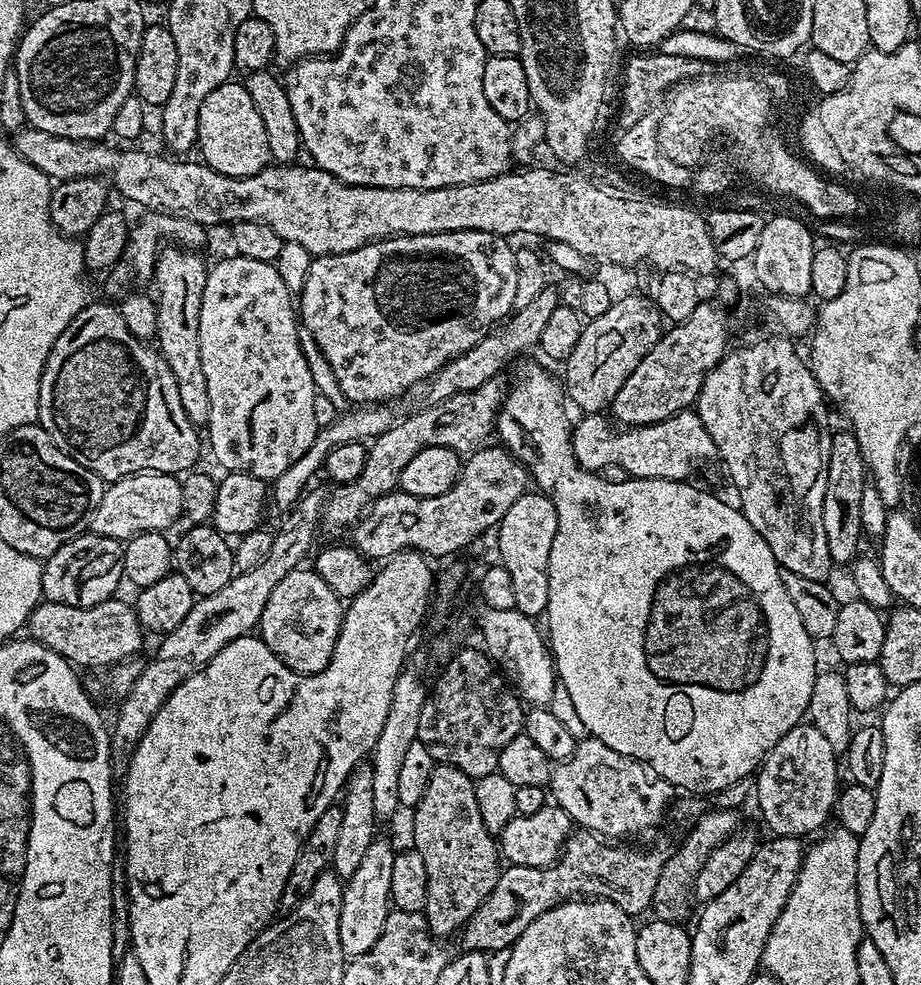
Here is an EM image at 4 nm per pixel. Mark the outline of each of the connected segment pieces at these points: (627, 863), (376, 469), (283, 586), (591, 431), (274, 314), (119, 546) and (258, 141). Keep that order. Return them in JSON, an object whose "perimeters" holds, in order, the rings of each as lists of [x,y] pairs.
{"perimeters":[[[[576,830],[568,837],[564,851],[550,867],[527,868],[517,864],[505,867],[494,890],[490,890],[490,894],[464,925],[462,937],[468,943],[465,945],[474,952],[503,953],[512,947],[522,930],[534,922],[534,918],[573,898],[609,900],[626,915],[639,918],[644,911],[652,908],[658,874],[662,874],[662,866],[668,860],[669,853],[624,847],[628,846],[620,842],[609,842],[595,832]]],[[[497,378],[486,382],[482,386],[478,386],[478,390],[454,394],[437,404],[420,406],[417,412],[410,413],[405,420],[397,419],[382,435],[375,437],[368,448],[366,466],[362,466],[360,477],[349,484],[333,487],[331,489],[333,491],[332,496],[330,492],[330,495],[325,499],[324,513],[320,519],[320,532],[323,535],[336,536],[332,538],[343,537],[340,535],[344,531],[345,535],[355,525],[356,521],[368,511],[373,500],[377,500],[379,496],[384,496],[388,492],[394,492],[399,489],[402,470],[406,470],[406,465],[414,459],[414,454],[422,454],[422,450],[426,450],[430,446],[446,446],[461,454],[471,453],[473,450],[481,447],[487,441],[484,439],[488,435],[490,437],[493,435],[496,426],[496,415],[499,414],[500,408],[504,405],[506,384],[505,381],[504,384],[502,381],[503,379]]],[[[301,566],[286,574],[286,578],[274,586],[274,594],[270,594],[266,610],[262,610],[258,635],[290,670],[312,676],[332,663],[344,610],[340,597],[326,586],[326,582],[322,582],[320,575],[311,567]]],[[[695,410],[637,428],[617,426],[604,414],[584,414],[579,418],[572,429],[571,445],[576,461],[590,472],[603,473],[606,466],[622,466],[632,478],[687,481],[691,477],[688,475],[698,471],[700,464],[715,461],[718,456],[714,438],[710,438]]],[[[230,254],[225,260],[214,263],[208,269],[206,286],[202,290],[202,310],[198,318],[198,346],[202,346],[202,371],[206,373],[206,390],[210,390],[210,414],[206,425],[206,440],[212,443],[212,452],[218,463],[228,472],[249,472],[254,478],[271,482],[282,474],[282,470],[290,470],[306,450],[314,442],[318,431],[314,422],[314,398],[318,395],[316,383],[310,374],[310,366],[306,366],[306,358],[300,345],[301,325],[298,323],[298,312],[294,307],[293,293],[288,291],[286,282],[282,282],[282,274],[278,274],[275,263],[254,261],[253,258]]],[[[95,534],[76,536],[53,556],[43,561],[43,599],[53,604],[69,604],[75,608],[92,608],[113,595],[116,583],[124,580],[124,544],[114,538]]],[[[240,82],[223,84],[218,90],[206,94],[206,102],[202,102],[202,110],[198,113],[196,143],[199,159],[218,174],[249,176],[258,174],[270,164],[262,117],[258,110],[254,110],[254,102]]]]}

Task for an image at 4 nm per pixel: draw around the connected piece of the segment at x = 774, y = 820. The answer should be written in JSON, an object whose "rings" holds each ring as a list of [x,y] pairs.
{"rings":[[[801,722],[785,734],[764,757],[758,771],[754,776],[754,796],[760,799],[760,812],[768,823],[769,833],[772,836],[798,836],[807,838],[811,832],[816,832],[828,816],[833,815],[838,795],[838,783],[836,784],[836,760],[838,754],[826,742],[825,736],[811,724]]]}

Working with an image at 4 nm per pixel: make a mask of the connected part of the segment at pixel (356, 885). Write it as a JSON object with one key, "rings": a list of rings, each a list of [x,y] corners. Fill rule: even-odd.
{"rings":[[[383,838],[372,841],[370,850],[362,857],[358,870],[354,870],[352,877],[344,884],[344,897],[342,898],[342,910],[340,911],[340,925],[338,926],[338,938],[342,942],[342,950],[345,957],[351,958],[366,954],[374,942],[382,934],[386,926],[386,918],[390,911],[390,866],[394,866],[394,858],[397,849]]]}

